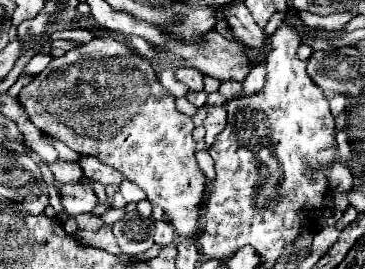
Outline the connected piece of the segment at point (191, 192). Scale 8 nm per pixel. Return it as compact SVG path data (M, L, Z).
M113 38L92 40L92 51L67 51L63 57L53 59L45 71L21 89L19 99L29 119L43 133L63 141L83 157L97 157L101 163L115 167L125 179L137 183L153 205L165 211L165 219L175 227L181 241L193 241L199 235L199 215L205 199L207 177L195 159L193 121L175 107L175 97L161 87L149 59L143 59L124 42Z

